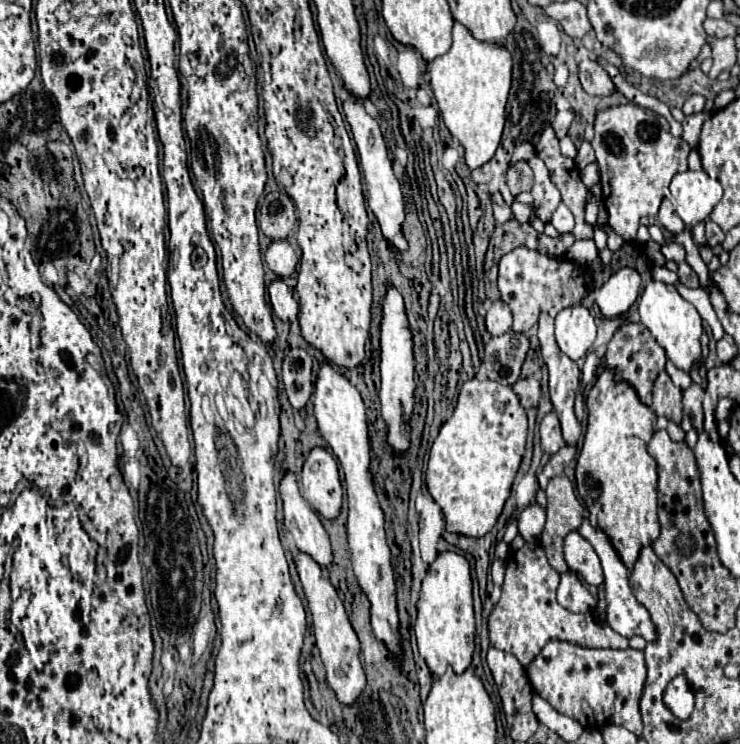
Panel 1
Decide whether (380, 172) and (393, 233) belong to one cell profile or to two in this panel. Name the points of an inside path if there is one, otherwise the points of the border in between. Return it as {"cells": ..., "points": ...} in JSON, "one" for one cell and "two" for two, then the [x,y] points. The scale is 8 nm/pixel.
{"cells":"one","points":[[391,207]]}

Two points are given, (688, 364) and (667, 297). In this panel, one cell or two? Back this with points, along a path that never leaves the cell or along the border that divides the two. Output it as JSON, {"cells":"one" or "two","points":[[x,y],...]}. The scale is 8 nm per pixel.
{"cells":"one","points":[[683,338],[669,315]]}

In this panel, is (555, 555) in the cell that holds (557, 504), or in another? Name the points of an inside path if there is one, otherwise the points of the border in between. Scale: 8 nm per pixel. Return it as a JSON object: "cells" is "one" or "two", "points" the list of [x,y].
{"cells":"one","points":[[551,529]]}

